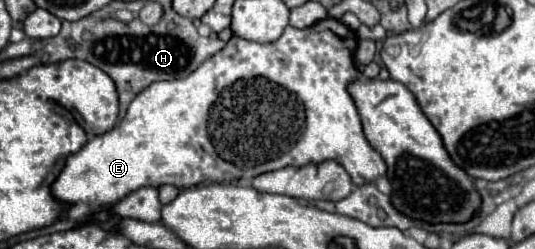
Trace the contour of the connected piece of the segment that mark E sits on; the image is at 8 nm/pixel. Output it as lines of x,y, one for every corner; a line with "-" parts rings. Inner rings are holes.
322,19
320,23
312,25
312,27
306,27
306,29
296,29
296,27
286,27
282,37
272,41
272,43
254,43
254,41
246,41
242,37
232,37
226,47
222,51
218,51
216,55
208,57
196,71
192,71
186,79
176,79
176,81
158,81
158,83
152,83
150,87
146,87
144,91
140,91
134,101
130,103
128,111
126,111
126,117
116,123
114,129
110,129
108,133
104,135
98,135
98,137
92,137
86,141
86,145
82,147
82,151
76,151
74,155
70,155
70,159
66,159
66,167
60,171
58,179
54,181
54,187
52,187
52,197
64,205
76,205
76,203
86,203
86,205
112,205
116,201
120,201
122,197
126,197
130,191
136,191
140,187
162,187
162,185
174,185
178,189
186,189
186,187
194,187
194,185
200,185
206,181
206,177
202,173
184,173
184,149
188,147
200,147
202,153
206,153
218,167
218,175
220,179
216,183
222,183
222,181
230,181
232,179
252,179
260,173
268,173
268,171
274,171
274,169
282,169
282,167
288,167
288,165
294,165
294,167
302,167
306,163
322,163
326,159
334,159
338,163
344,163
344,157
348,157
350,153
350,167
348,169
348,175
352,177
352,183
354,185
366,185
366,183
374,183
376,179
384,177
386,175
386,169
384,169
384,159
378,151
374,151
374,147
370,147
370,143
366,141
364,133
362,133
362,125
360,125
360,115
354,107
354,101
352,97
348,95
346,91
346,85
354,79
358,79
358,71
356,71
356,65
354,65
354,49
356,49
356,35
346,27
342,25
340,21
336,19

